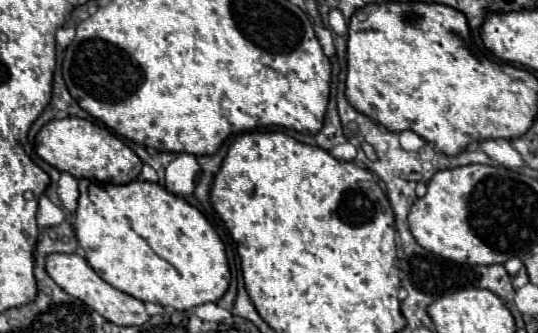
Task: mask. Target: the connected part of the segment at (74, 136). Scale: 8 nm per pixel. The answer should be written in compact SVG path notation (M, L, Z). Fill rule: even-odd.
M79 117L53 119L43 125L35 137L35 151L45 163L73 175L75 179L93 179L109 185L125 185L135 181L143 167L141 159L109 129Z

